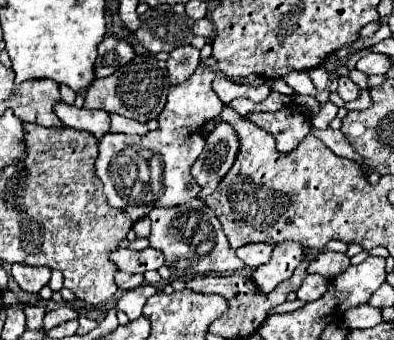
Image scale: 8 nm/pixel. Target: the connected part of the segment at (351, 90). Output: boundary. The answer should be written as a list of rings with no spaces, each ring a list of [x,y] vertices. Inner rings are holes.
[[[340,76],[338,78],[338,94],[342,100],[356,100],[360,94],[360,88],[348,78],[348,76]]]

